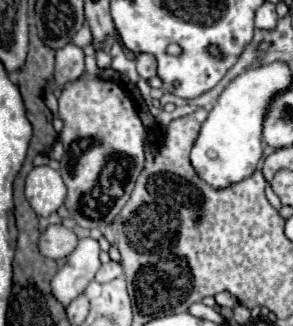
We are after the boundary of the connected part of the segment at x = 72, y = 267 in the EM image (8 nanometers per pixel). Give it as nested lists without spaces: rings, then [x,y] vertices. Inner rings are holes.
[[[82,238],[78,248],[68,256],[68,262],[52,278],[52,294],[68,306],[94,280],[100,268],[100,244],[94,238]]]

